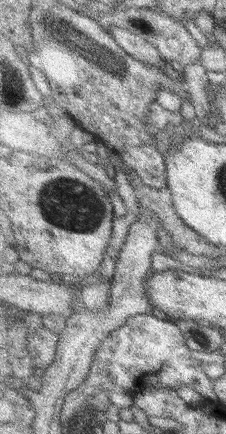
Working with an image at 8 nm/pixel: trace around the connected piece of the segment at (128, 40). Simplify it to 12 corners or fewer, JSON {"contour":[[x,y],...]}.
{"contour":[[111,27],[111,35],[135,59],[165,69],[161,51],[147,39]]}

